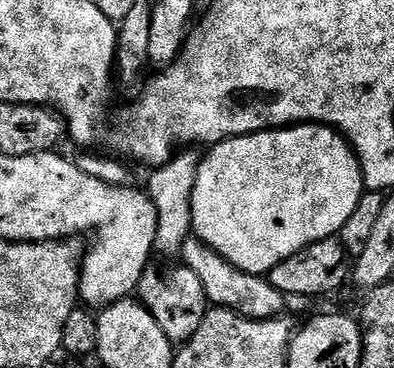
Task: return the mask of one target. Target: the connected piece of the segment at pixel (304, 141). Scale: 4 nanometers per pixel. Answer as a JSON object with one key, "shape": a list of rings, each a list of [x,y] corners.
{"shape":[[[306,123],[235,136],[211,145],[203,153],[192,195],[192,226],[195,235],[238,270],[264,276],[290,254],[298,254],[298,250],[327,236],[336,236],[365,191],[360,160],[352,145],[334,128]]]}

